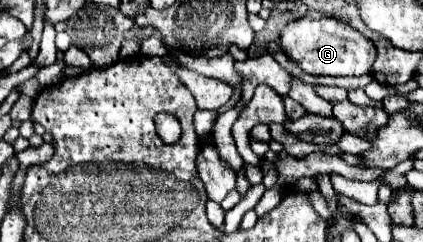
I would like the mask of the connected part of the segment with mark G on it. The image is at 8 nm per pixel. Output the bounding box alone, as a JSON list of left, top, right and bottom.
[280,17,376,77]

